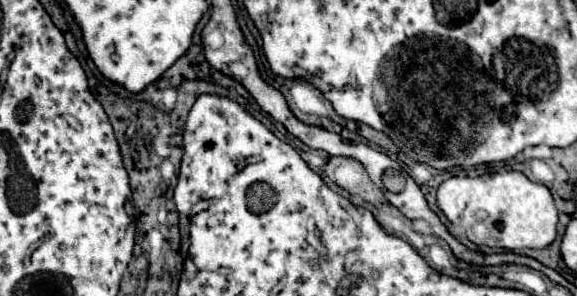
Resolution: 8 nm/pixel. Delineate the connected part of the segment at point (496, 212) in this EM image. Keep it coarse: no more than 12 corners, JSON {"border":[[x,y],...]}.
{"border":[[515,170],[453,176],[438,207],[476,245],[542,249],[558,213]]}

